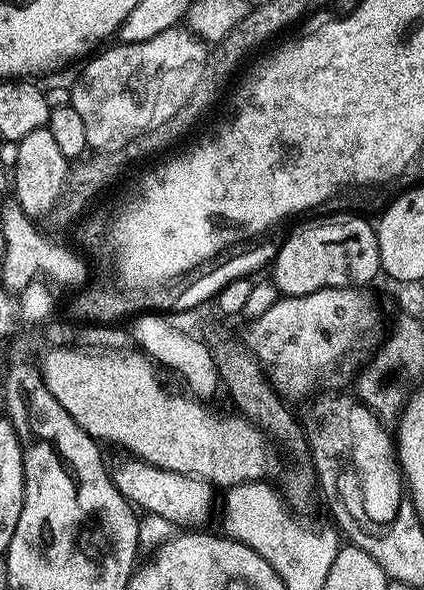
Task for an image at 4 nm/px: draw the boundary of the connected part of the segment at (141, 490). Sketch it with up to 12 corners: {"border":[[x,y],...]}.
{"border":[[131,462],[116,489],[169,526],[196,530],[212,516],[209,480]]}

